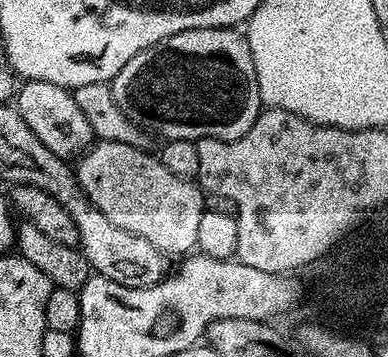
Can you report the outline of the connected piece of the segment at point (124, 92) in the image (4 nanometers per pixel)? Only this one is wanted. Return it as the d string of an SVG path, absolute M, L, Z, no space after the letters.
M236 27L232 28L196 28L195 30L183 30L179 34L171 34L171 38L163 38L163 42L155 42L155 46L147 46L139 54L135 54L131 58L131 62L127 62L127 66L123 66L123 70L119 70L119 74L115 74L115 78L111 81L113 89L113 97L115 98L115 106L119 106L119 110L123 110L123 114L127 114L127 118L133 124L138 124L146 133L161 136L162 141L167 140L202 140L203 138L215 138L216 140L238 140L243 138L243 134L247 134L247 130L251 130L251 126L255 126L257 115L263 111L261 103L261 95L259 94L259 82L255 78L255 62L251 58L251 46L248 39L244 35L241 36Z

